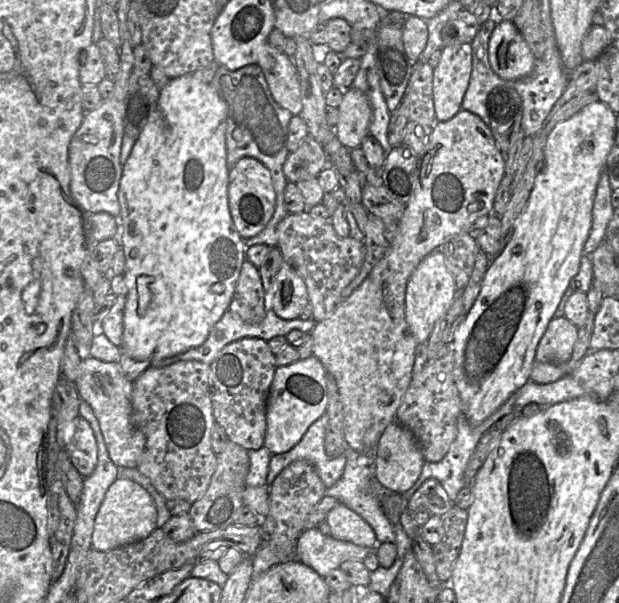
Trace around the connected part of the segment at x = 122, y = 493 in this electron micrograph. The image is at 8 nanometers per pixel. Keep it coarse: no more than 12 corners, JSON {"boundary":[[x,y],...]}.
{"boundary":[[117,478],[97,512],[91,548],[150,535],[157,510],[138,483]]}

